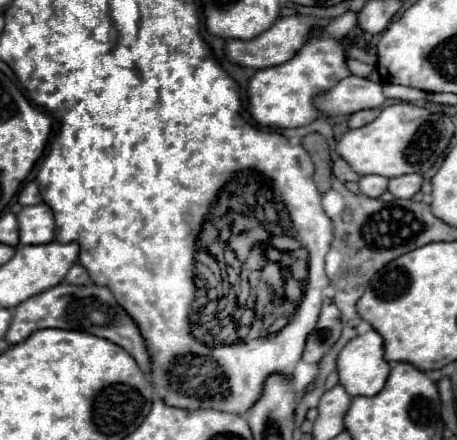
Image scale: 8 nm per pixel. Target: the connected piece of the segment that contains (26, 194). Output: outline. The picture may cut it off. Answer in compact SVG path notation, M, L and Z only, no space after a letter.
M27 182L23 186L23 190L19 192L19 204L21 206L31 206L31 204L39 204L41 202L41 194L39 194L39 188L37 188L37 182Z

